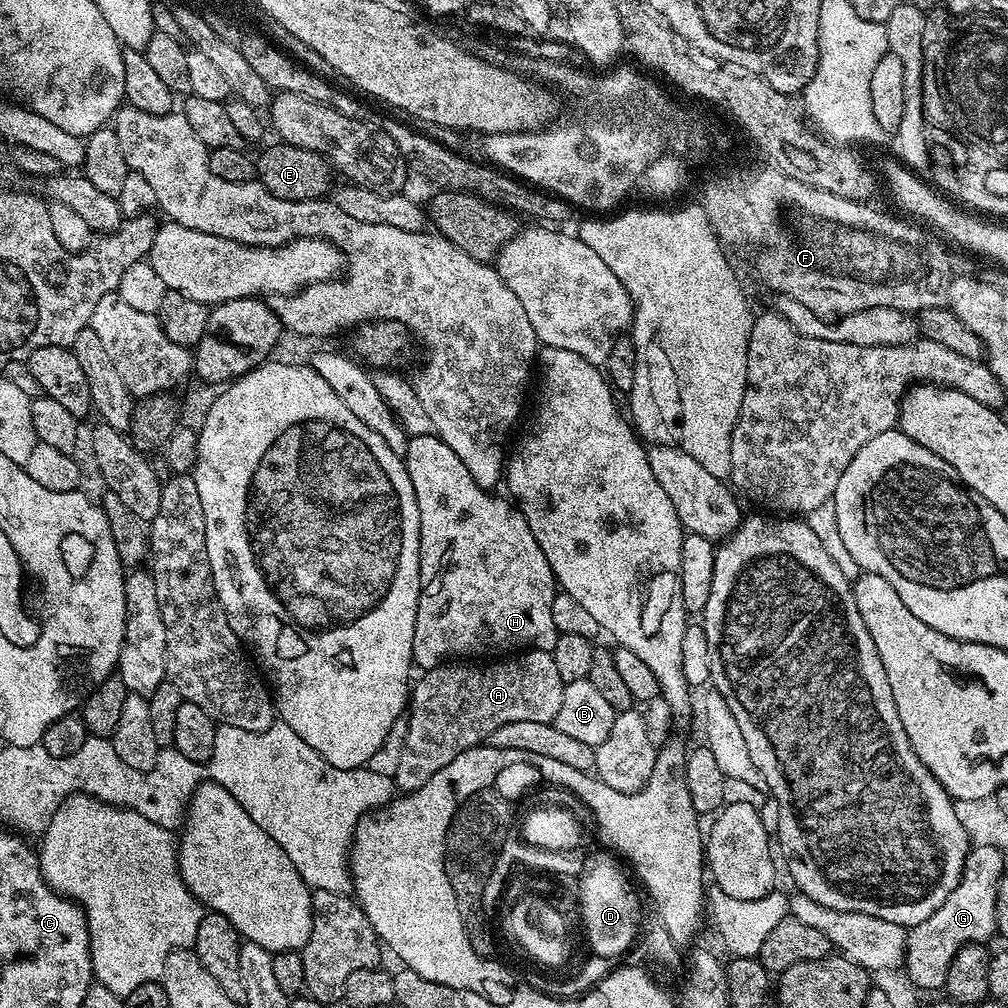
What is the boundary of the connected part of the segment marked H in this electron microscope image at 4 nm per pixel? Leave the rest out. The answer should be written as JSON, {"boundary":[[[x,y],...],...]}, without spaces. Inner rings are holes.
{"boundary":[[[414,436],[408,441],[408,449],[403,456],[404,465],[408,467],[410,482],[414,486],[414,498],[418,502],[420,515],[420,597],[418,598],[418,614],[414,618],[414,646],[412,647],[412,663],[417,669],[438,668],[446,658],[484,658],[487,652],[508,654],[513,650],[535,650],[551,652],[556,645],[558,635],[554,626],[554,618],[550,615],[550,606],[554,606],[554,598],[558,591],[558,578],[550,570],[550,562],[546,562],[546,554],[542,554],[542,546],[538,546],[538,538],[530,530],[526,518],[520,513],[515,503],[503,500],[500,496],[492,496],[489,489],[478,486],[474,478],[470,478],[470,470],[462,466],[462,458],[446,446],[439,436]]]}

